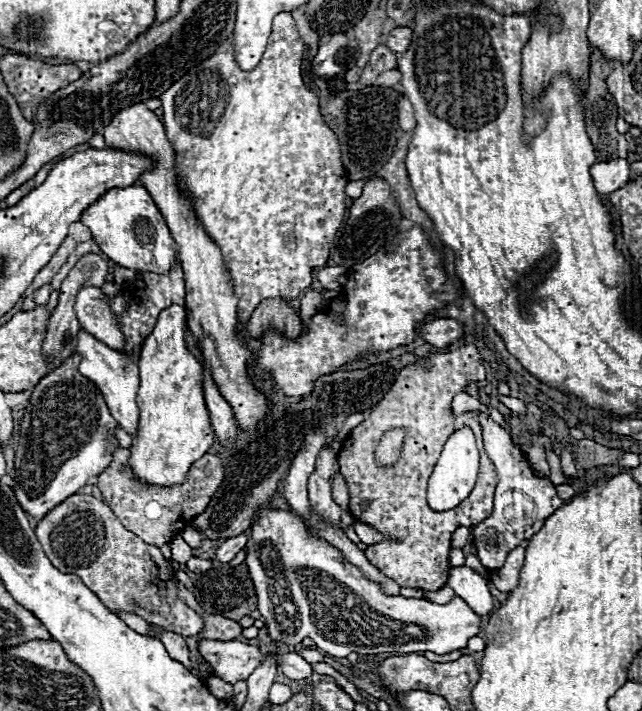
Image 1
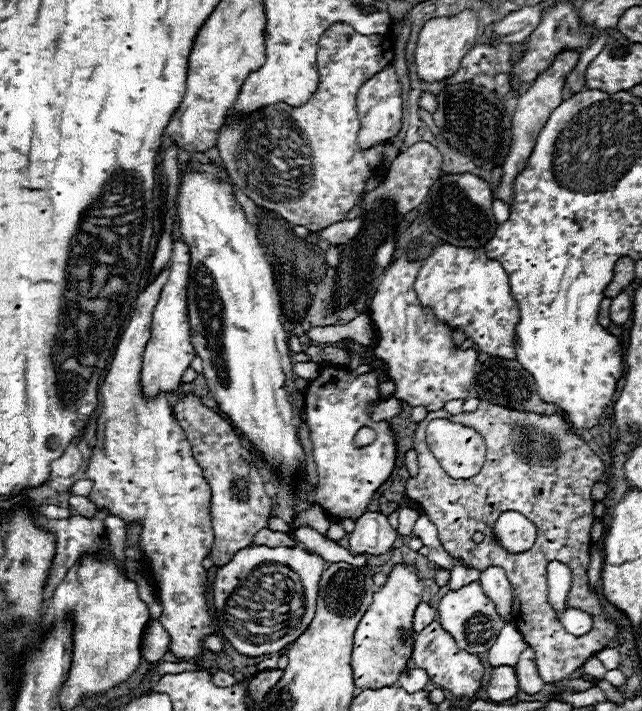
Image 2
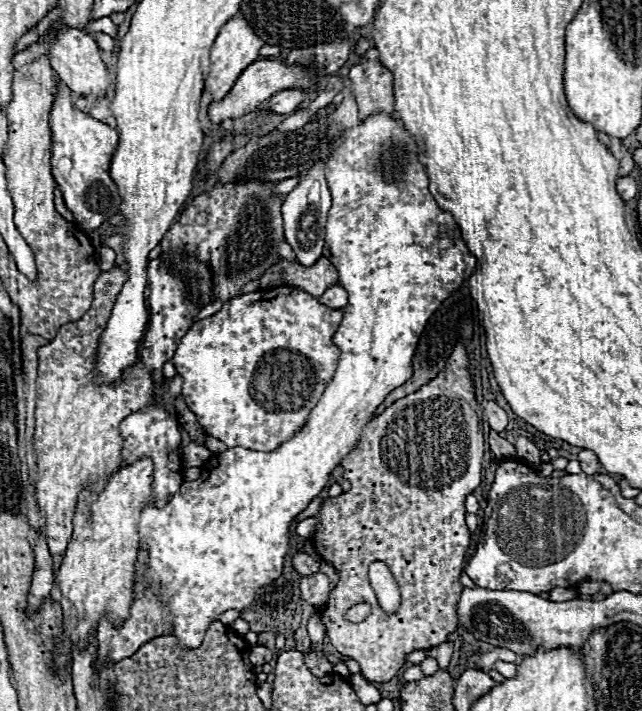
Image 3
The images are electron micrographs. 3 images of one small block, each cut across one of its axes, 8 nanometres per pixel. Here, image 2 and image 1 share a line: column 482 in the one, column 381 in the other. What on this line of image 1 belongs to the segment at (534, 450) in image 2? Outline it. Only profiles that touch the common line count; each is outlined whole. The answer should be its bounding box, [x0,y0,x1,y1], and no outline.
[338,344,498,592]

